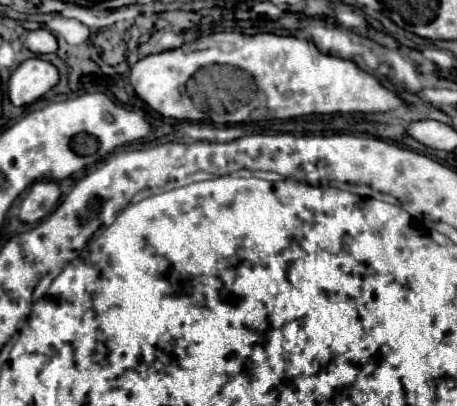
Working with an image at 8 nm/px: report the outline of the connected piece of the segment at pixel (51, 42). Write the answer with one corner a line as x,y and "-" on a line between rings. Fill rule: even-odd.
38,28
22,34
22,42
34,54
50,54
50,52
56,52
58,48
56,38
46,28

